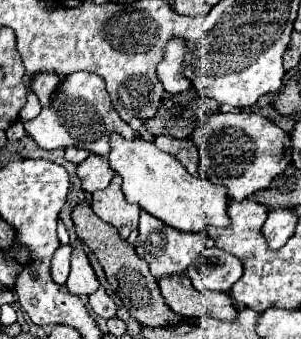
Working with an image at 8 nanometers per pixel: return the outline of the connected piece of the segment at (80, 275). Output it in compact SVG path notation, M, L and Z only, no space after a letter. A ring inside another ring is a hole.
M73 249L73 255L71 255L71 273L67 277L67 283L69 291L73 295L91 295L99 289L99 281L93 273L93 267L85 255L83 249Z

